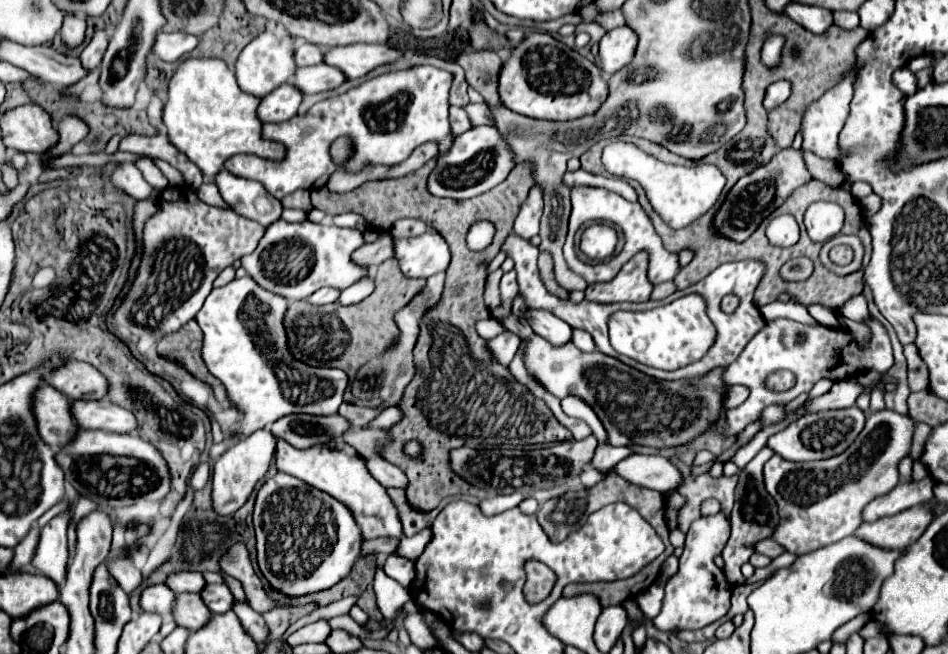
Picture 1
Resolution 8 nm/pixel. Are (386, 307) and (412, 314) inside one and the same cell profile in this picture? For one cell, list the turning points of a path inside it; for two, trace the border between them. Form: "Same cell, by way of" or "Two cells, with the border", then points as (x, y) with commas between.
Two cells, with the border (358, 372), (372, 358), (384, 355), (395, 347), (397, 339), (399, 339), (401, 334), (399, 324), (395, 321), (395, 315), (411, 303), (416, 296)

